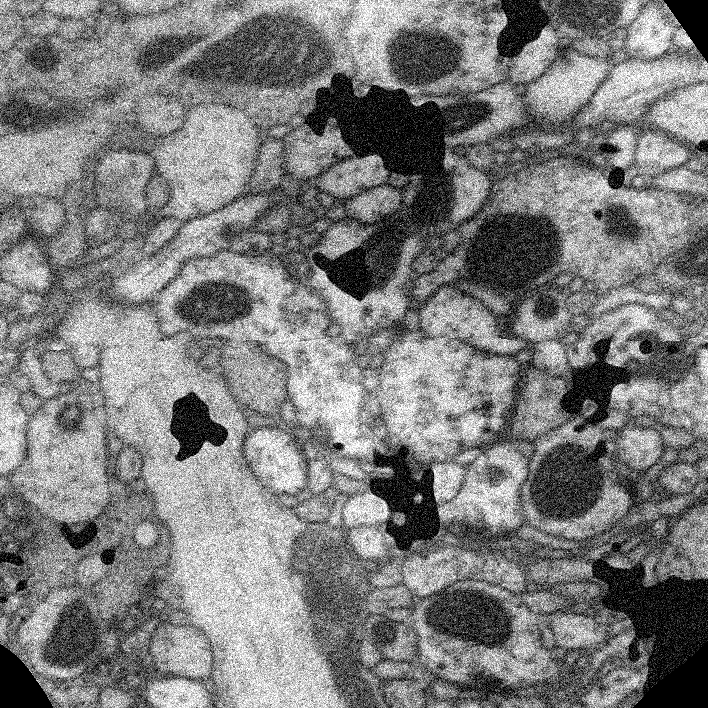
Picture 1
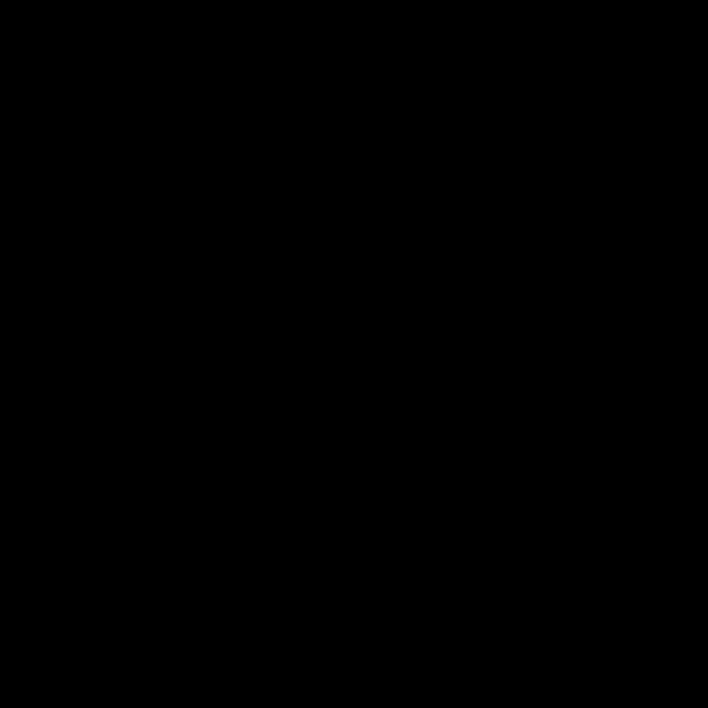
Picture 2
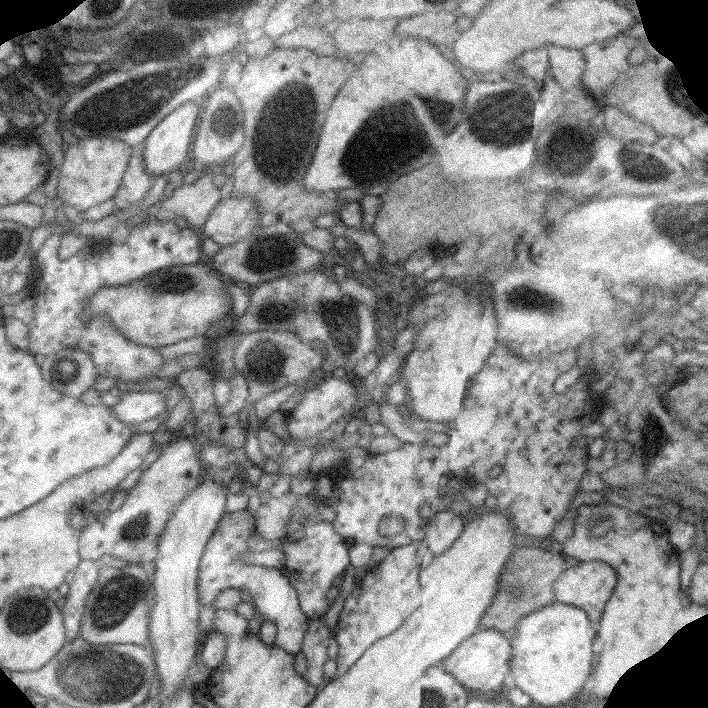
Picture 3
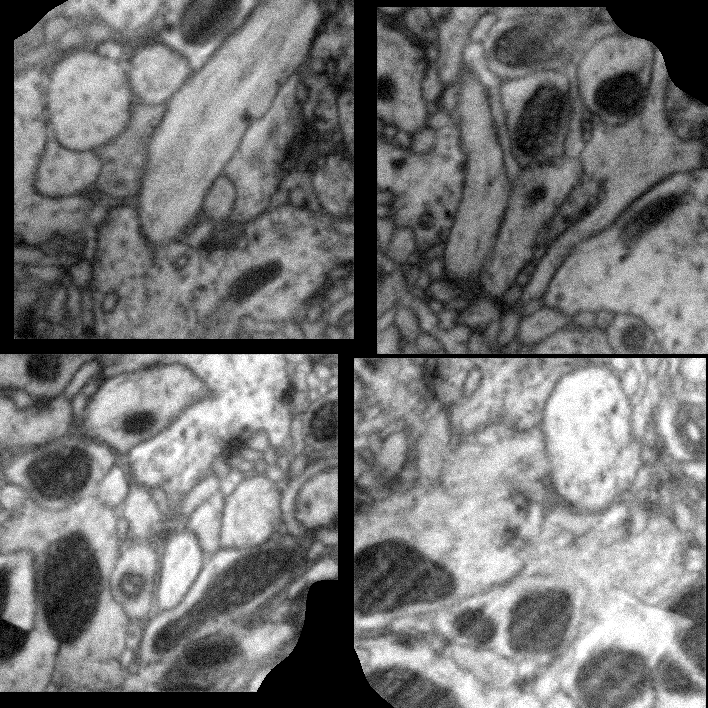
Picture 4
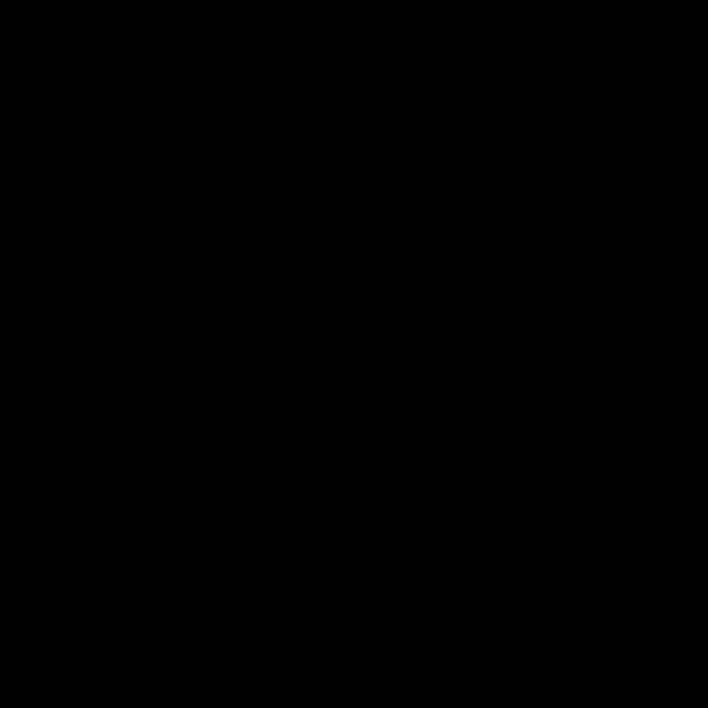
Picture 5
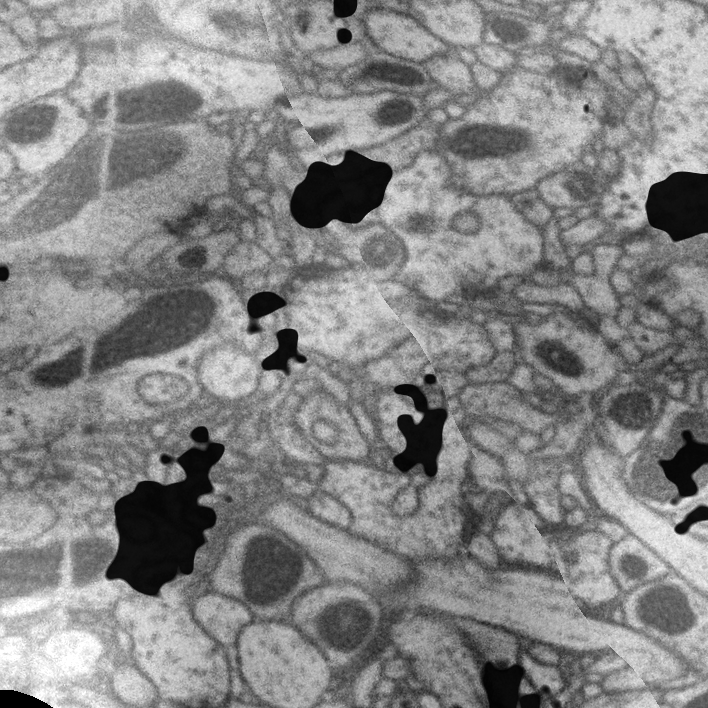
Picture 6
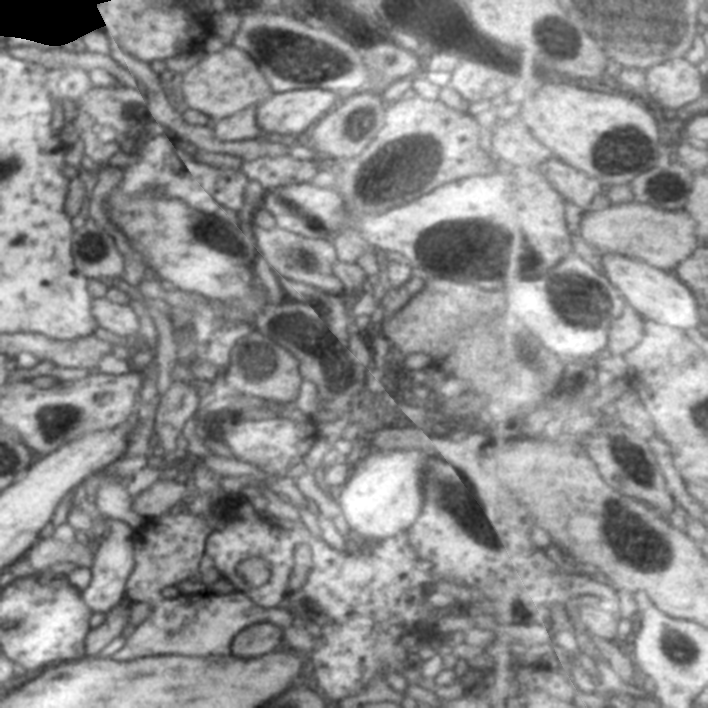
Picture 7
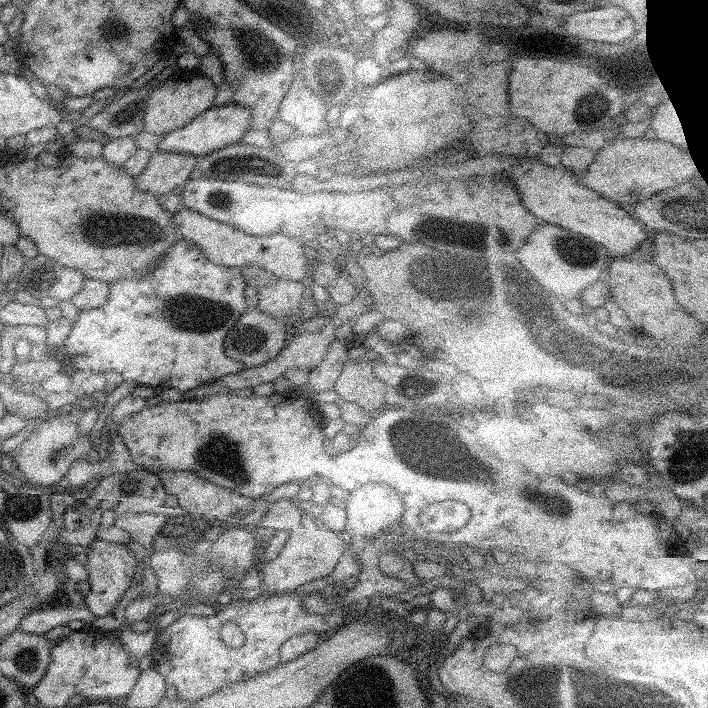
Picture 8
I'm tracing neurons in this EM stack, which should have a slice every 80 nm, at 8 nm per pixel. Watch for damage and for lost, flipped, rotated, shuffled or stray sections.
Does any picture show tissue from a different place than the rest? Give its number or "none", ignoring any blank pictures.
1

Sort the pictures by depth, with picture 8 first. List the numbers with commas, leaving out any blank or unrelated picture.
8, 6, 7, 3, 4

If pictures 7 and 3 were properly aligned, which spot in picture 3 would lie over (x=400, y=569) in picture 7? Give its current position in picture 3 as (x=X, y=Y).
(x=512, y=389)

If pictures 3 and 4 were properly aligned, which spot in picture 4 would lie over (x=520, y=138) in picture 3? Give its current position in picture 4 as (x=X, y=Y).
(x=591, y=667)

